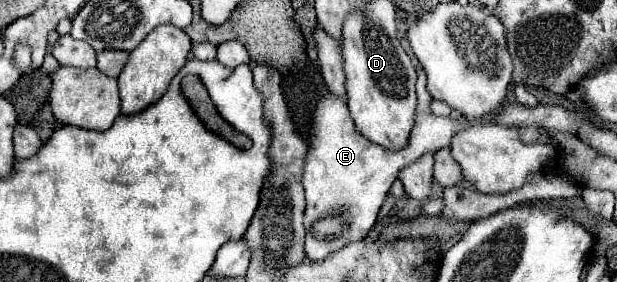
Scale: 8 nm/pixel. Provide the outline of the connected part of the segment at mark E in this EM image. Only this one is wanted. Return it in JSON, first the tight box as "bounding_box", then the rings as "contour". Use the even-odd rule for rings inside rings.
{"bounding_box":[303,66,471,262],"contour":[[[419,66],[419,68],[417,68],[417,96],[419,96],[419,108],[417,108],[417,122],[415,122],[415,128],[413,128],[413,134],[411,134],[411,140],[409,140],[409,146],[407,146],[407,148],[405,148],[405,150],[399,150],[399,152],[391,152],[391,150],[385,150],[385,148],[383,148],[383,146],[377,146],[377,144],[373,144],[373,142],[369,142],[369,140],[367,140],[367,138],[363,138],[363,136],[361,136],[361,134],[359,134],[359,132],[357,132],[357,130],[355,130],[355,124],[353,124],[353,120],[351,120],[351,116],[349,116],[349,110],[347,110],[347,104],[345,104],[345,102],[343,102],[343,100],[341,100],[341,98],[337,98],[337,96],[333,96],[333,94],[327,94],[327,96],[323,96],[323,98],[321,98],[321,100],[319,100],[319,104],[317,104],[317,110],[315,110],[315,124],[313,124],[313,130],[311,130],[311,146],[309,146],[309,152],[307,152],[307,158],[305,158],[305,172],[303,172],[303,186],[305,186],[305,196],[307,196],[307,210],[305,210],[305,228],[307,228],[307,240],[305,240],[305,252],[307,252],[307,258],[311,258],[311,260],[315,260],[315,262],[321,262],[321,260],[325,260],[325,258],[327,258],[327,256],[329,256],[329,254],[333,254],[333,252],[337,252],[337,250],[341,250],[341,248],[343,248],[343,246],[347,246],[347,244],[351,244],[351,242],[355,242],[355,240],[363,240],[363,238],[365,238],[365,236],[367,236],[367,234],[369,234],[369,230],[371,230],[371,228],[373,228],[373,224],[375,224],[375,220],[377,220],[377,214],[379,214],[379,208],[381,208],[381,204],[383,204],[383,200],[385,200],[385,196],[387,196],[387,194],[389,194],[389,188],[391,188],[391,184],[393,184],[393,182],[395,182],[395,180],[397,180],[397,174],[399,174],[399,172],[401,172],[401,170],[403,170],[403,168],[405,168],[405,166],[409,166],[409,164],[411,164],[411,162],[415,162],[415,160],[417,160],[417,158],[421,158],[421,156],[423,156],[423,154],[425,154],[425,152],[435,152],[435,150],[439,150],[439,148],[445,148],[445,146],[449,146],[449,142],[451,142],[451,138],[453,138],[453,136],[455,136],[455,134],[457,134],[457,132],[459,132],[459,130],[461,130],[461,128],[465,128],[465,126],[467,126],[467,124],[471,124],[471,122],[469,122],[469,120],[467,120],[467,118],[457,118],[457,120],[453,120],[453,118],[439,118],[439,116],[437,116],[437,118],[435,118],[435,114],[431,114],[431,108],[429,108],[429,104],[431,104],[431,94],[429,94],[429,92],[427,92],[427,88],[425,88],[425,82],[427,82],[427,76],[425,76],[425,70],[423,70],[423,68],[421,68],[421,66]],[[327,222],[339,222],[339,224],[335,224],[335,226],[339,226],[339,228],[333,228],[333,232],[327,232],[327,230],[323,230],[323,226],[325,226],[325,224],[327,224]]]}

